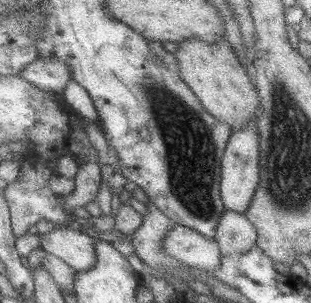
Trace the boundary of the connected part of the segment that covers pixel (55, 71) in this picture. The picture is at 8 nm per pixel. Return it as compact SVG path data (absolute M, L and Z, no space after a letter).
M38 57L17 74L46 92L61 93L66 84L73 81L69 66L57 59L46 60Z

